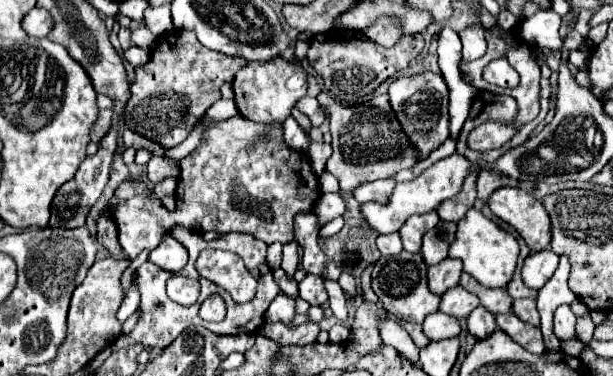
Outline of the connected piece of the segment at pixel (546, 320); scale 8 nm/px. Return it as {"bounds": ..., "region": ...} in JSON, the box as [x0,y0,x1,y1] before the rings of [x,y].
{"bounds":[537,257,577,349],"region":[[[563,257],[559,261],[559,267],[557,267],[555,275],[551,277],[551,281],[537,291],[537,309],[539,309],[539,315],[541,315],[541,331],[543,331],[547,349],[559,349],[559,343],[561,343],[553,333],[553,313],[555,313],[555,309],[563,303],[571,305],[573,301],[577,301],[577,295],[573,295],[573,291],[567,287],[569,269],[571,269],[569,259]]]}

